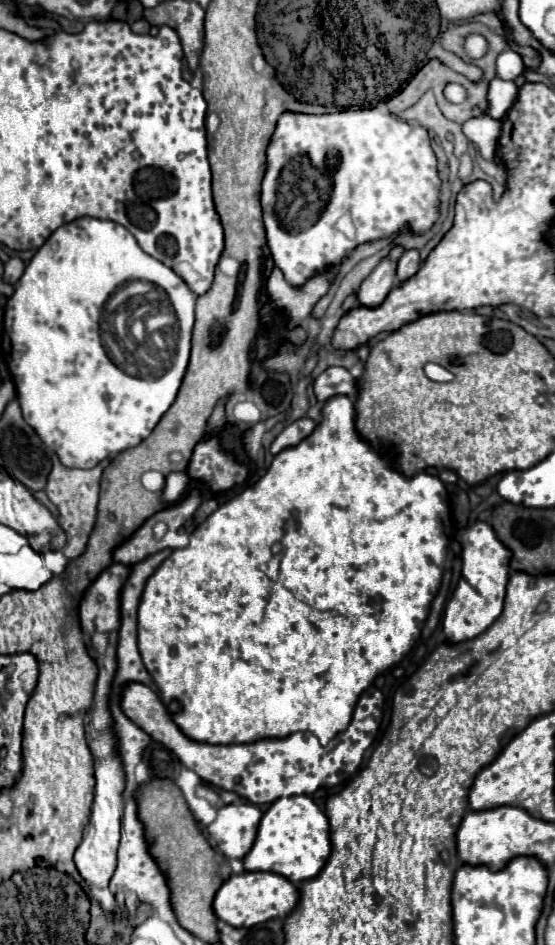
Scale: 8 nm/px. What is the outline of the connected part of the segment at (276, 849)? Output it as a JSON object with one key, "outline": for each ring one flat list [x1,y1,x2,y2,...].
{"outline":[[309,796,279,798,271,804,259,824,257,840,245,856,245,870,265,870,281,874,293,882,309,880,321,872,331,854,329,820]]}

